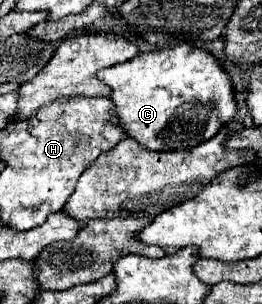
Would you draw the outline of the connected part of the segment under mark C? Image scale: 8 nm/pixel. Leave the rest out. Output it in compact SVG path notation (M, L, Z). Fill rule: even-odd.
M191 43L139 53L125 63L101 69L97 77L113 89L111 101L117 103L127 135L153 151L195 147L211 139L239 111L227 71L209 51Z

